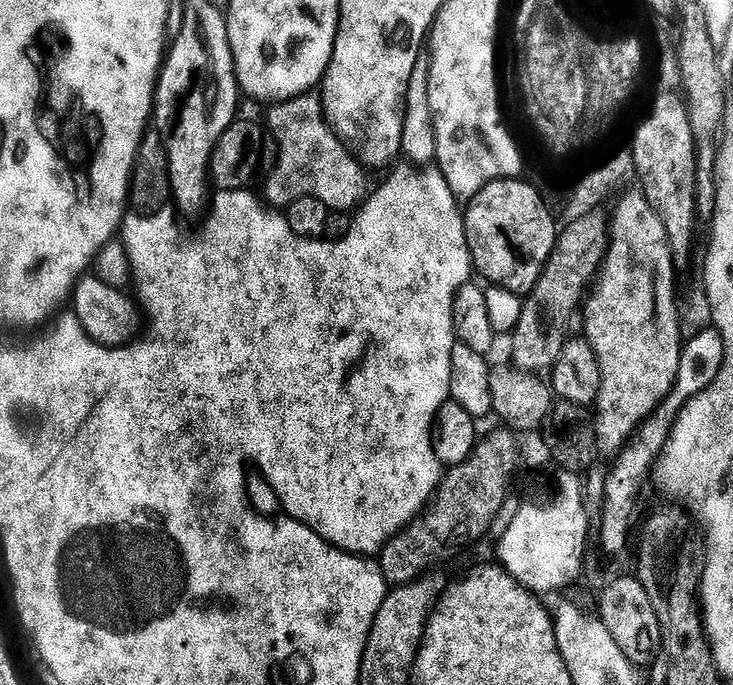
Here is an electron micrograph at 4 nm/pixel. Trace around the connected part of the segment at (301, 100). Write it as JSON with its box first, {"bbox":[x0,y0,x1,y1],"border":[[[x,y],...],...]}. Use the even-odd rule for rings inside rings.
{"bbox":[262,95,369,213],"border":[[[319,95],[299,96],[285,104],[269,107],[267,112],[266,128],[274,141],[276,162],[263,181],[262,196],[273,209],[287,210],[302,198],[314,198],[333,213],[351,213],[367,201],[369,173],[324,119],[324,105]]]}

